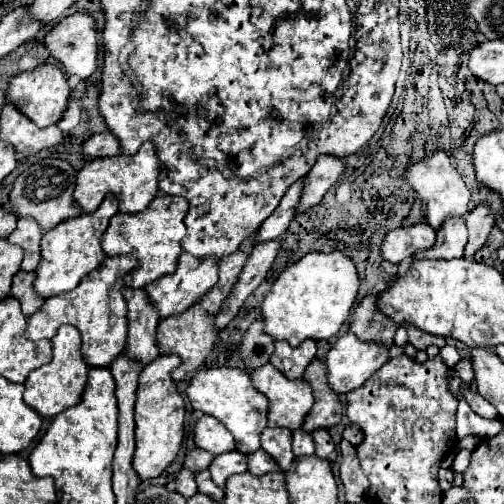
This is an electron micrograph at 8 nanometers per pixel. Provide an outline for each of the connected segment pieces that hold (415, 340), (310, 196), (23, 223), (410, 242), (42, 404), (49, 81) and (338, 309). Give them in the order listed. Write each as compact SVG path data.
M409 326L407 332L409 332L409 344L415 346L417 350L425 350L427 346L437 346L437 348L443 348L445 346L445 338L441 338L441 336L433 336L433 334L419 332L413 326Z
M319 156L315 166L305 176L305 186L301 200L297 204L297 214L303 214L311 206L319 204L325 192L337 182L343 168L345 168L345 160L339 160L335 156Z
M23 218L17 222L15 232L7 238L11 244L21 246L25 252L25 258L21 262L21 270L31 272L39 264L39 240L43 236L43 230L33 222L31 218Z
M415 224L409 228L391 230L381 246L383 258L399 264L411 258L417 250L429 250L435 244L435 230L429 224Z
M73 326L59 328L51 344L53 344L53 360L29 374L23 392L25 404L31 406L43 418L53 418L61 414L65 408L79 404L87 382L87 372L89 372L89 366L81 356L81 336L77 328Z
M41 64L31 72L21 72L17 76L13 76L13 80L9 82L7 88L7 102L13 102L17 110L21 110L31 122L35 122L37 126L51 126L57 124L67 108L67 100L69 100L69 84L67 84L67 76L53 64Z
M311 252L287 266L265 300L261 302L263 332L273 340L285 340L289 346L299 346L303 340L327 340L339 332L349 316L359 290L359 274L351 258L341 252Z

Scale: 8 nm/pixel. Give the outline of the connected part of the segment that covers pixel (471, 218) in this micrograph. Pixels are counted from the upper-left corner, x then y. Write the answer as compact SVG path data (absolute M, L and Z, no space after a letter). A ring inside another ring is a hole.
M479 204L475 210L471 210L465 216L465 222L469 228L469 242L465 246L465 258L469 258L485 244L491 228L495 224L495 216L487 204Z

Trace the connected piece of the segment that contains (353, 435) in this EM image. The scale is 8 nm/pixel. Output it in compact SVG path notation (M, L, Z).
M355 425L347 426L347 428L345 428L343 431L342 436L344 439L349 440L349 442L351 442L351 445L355 447L359 445L363 440L362 430Z

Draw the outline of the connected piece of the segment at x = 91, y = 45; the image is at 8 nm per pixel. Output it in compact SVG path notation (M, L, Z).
M75 12L63 18L53 30L45 34L43 44L47 52L65 66L65 72L69 76L89 78L97 70L97 30L95 30L95 20L89 14Z

